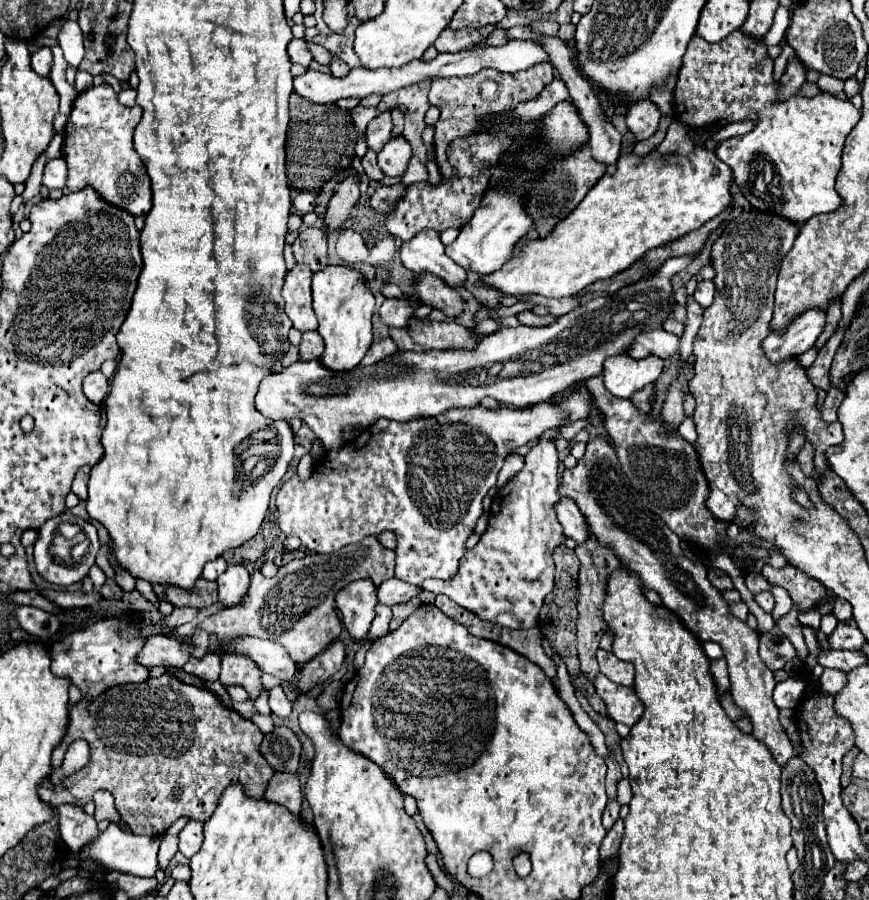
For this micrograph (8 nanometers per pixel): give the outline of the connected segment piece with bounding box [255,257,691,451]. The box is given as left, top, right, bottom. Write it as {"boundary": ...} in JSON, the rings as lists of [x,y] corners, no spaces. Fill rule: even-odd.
{"boundary":[[[673,257],[665,261],[663,267],[659,267],[655,273],[651,273],[645,279],[639,279],[633,285],[627,285],[619,289],[613,295],[595,297],[593,301],[557,317],[555,323],[543,325],[543,327],[501,327],[491,335],[479,337],[479,343],[475,349],[445,349],[445,351],[397,351],[395,355],[389,355],[381,359],[379,363],[373,363],[369,367],[355,367],[345,373],[331,373],[321,365],[319,359],[313,361],[297,361],[295,365],[281,369],[279,373],[273,373],[271,377],[263,379],[259,393],[255,397],[255,407],[271,419],[287,419],[301,417],[313,433],[321,439],[327,451],[341,449],[343,431],[347,427],[369,427],[373,421],[379,421],[379,417],[395,419],[395,421],[411,421],[417,417],[437,417],[441,413],[447,413],[449,409],[467,409],[477,407],[483,397],[493,397],[501,405],[509,407],[531,407],[541,401],[549,401],[555,395],[565,393],[575,383],[583,383],[589,377],[595,377],[603,373],[603,363],[607,357],[613,355],[625,355],[635,341],[639,333],[649,333],[655,329],[661,329],[665,319],[675,309],[675,293],[671,285],[671,277],[685,269],[691,263],[691,257]]]}

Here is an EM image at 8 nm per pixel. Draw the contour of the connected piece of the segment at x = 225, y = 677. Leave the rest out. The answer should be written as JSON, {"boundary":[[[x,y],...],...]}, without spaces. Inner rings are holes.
{"boundary":[[[227,655],[223,657],[223,665],[221,665],[221,675],[219,681],[227,687],[227,685],[241,685],[247,689],[249,699],[257,701],[261,697],[263,685],[261,685],[261,671],[257,669],[257,665],[247,659],[247,657],[237,657],[237,655]]]}

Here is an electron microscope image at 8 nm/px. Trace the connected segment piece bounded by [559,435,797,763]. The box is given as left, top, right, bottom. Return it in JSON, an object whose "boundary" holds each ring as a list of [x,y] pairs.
{"boundary":[[[595,435],[587,441],[583,459],[563,473],[559,493],[575,499],[597,539],[603,545],[613,547],[615,555],[641,577],[647,589],[657,591],[663,605],[677,613],[701,641],[715,641],[723,647],[729,665],[733,701],[749,715],[753,735],[771,749],[777,763],[785,763],[789,757],[795,757],[797,749],[781,727],[779,707],[773,703],[773,689],[777,685],[773,671],[759,657],[759,633],[729,613],[721,593],[707,579],[707,567],[701,561],[685,557],[679,545],[681,539],[657,515],[641,509],[637,493],[633,491],[611,443],[605,437]]]}

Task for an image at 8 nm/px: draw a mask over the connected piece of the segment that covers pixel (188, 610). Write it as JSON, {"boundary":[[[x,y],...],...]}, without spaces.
{"boundary":[[[175,607],[173,613],[169,617],[165,617],[165,623],[169,627],[181,627],[183,623],[189,623],[193,619],[199,617],[199,609],[193,609],[193,607]]]}

